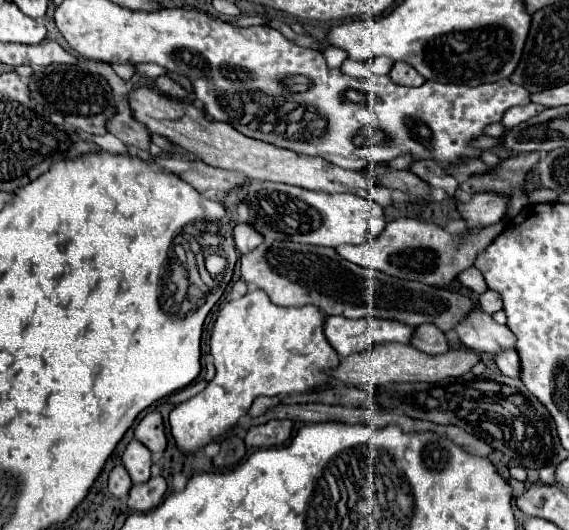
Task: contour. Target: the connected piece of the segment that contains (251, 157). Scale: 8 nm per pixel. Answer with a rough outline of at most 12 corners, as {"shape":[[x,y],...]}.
{"shape":[[129,93],[137,121],[249,179],[353,193],[379,183],[209,121],[189,101]]}

